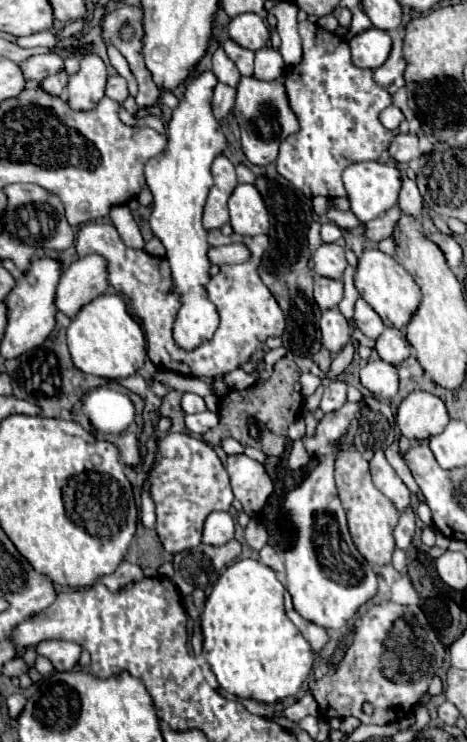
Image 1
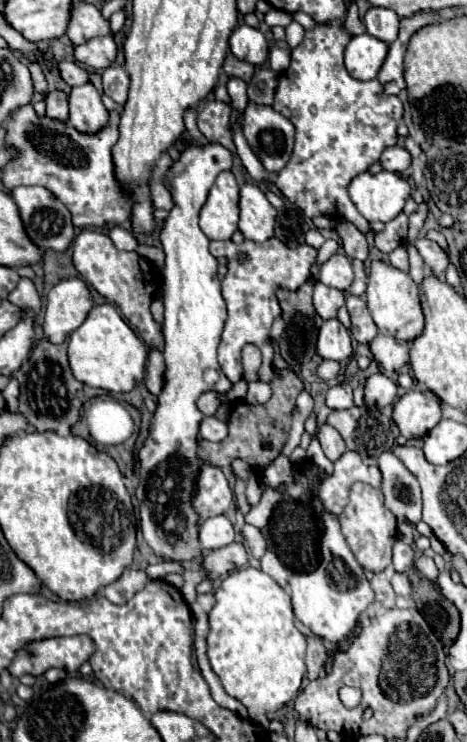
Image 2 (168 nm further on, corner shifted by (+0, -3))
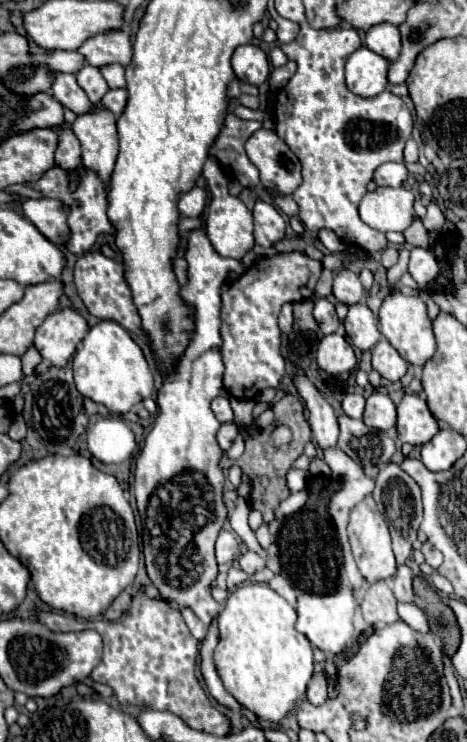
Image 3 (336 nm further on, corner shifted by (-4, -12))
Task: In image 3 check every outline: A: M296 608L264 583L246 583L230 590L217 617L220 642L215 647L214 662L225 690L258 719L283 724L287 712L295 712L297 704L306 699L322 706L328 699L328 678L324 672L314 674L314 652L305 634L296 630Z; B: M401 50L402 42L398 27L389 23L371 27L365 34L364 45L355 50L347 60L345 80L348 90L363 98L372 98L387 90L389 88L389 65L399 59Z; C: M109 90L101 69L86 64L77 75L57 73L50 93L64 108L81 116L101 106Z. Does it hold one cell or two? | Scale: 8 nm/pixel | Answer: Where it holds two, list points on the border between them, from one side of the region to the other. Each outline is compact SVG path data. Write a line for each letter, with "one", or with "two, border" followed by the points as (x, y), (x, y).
A: two, border (314, 674), (307, 682), (305, 698)
B: two, border (364, 45), (377, 53), (390, 62)
C: two, border (76, 75), (75, 78), (78, 85), (95, 106)

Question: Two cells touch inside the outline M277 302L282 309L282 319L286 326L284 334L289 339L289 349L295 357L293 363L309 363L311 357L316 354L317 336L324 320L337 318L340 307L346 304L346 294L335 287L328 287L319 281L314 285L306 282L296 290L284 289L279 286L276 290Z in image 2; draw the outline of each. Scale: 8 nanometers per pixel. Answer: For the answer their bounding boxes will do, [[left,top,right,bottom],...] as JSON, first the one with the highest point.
[[313,281,346,320],[276,282,324,363]]

